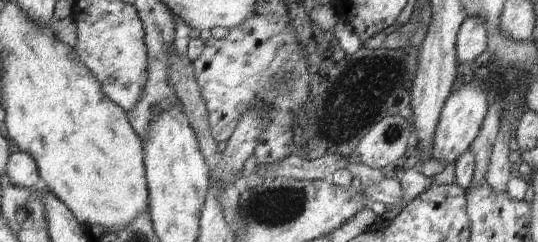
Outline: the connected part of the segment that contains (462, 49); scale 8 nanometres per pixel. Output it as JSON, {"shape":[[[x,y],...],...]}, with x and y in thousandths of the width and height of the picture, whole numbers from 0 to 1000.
{"shape":[[[887,66],[866,70],[851,120],[848,169],[848,231],[855,256],[883,252],[900,207],[905,174],[903,95]]]}

